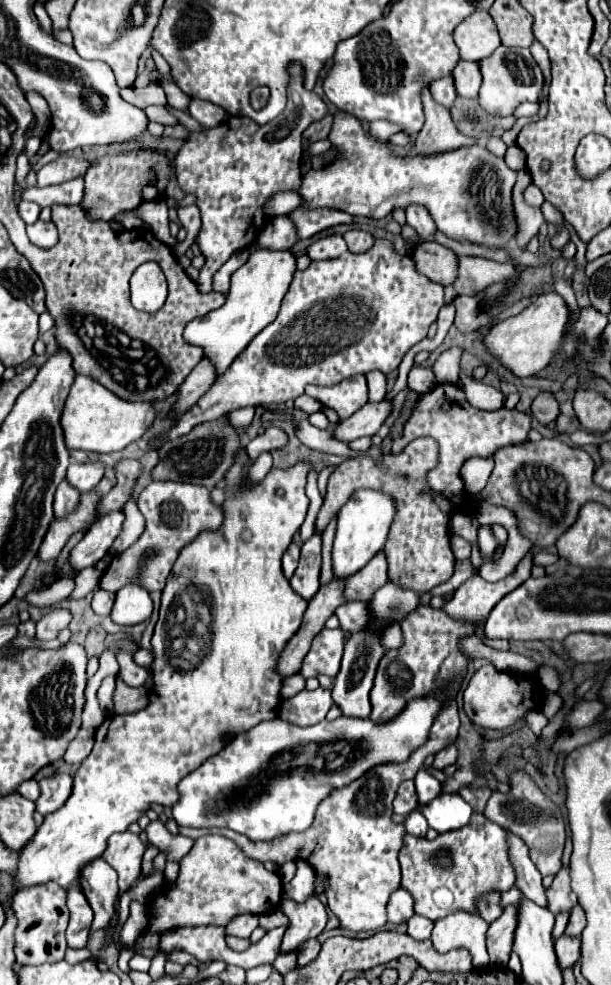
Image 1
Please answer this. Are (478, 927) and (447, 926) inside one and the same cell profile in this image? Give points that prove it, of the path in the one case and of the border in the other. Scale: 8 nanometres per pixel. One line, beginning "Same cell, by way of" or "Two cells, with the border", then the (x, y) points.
Same cell, by way of (462, 922)

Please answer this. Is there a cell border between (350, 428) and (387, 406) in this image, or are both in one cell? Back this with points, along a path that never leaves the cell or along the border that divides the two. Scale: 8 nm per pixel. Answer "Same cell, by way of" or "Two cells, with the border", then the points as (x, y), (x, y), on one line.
Same cell, by way of (357, 425), (375, 417)

